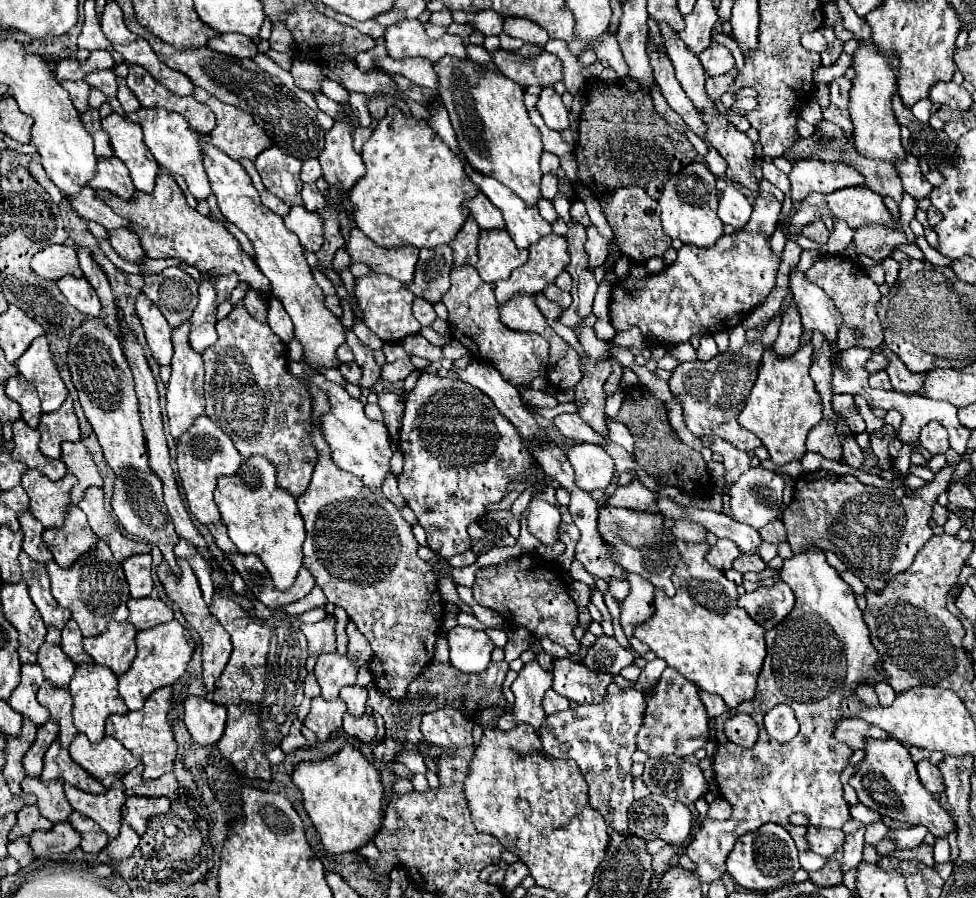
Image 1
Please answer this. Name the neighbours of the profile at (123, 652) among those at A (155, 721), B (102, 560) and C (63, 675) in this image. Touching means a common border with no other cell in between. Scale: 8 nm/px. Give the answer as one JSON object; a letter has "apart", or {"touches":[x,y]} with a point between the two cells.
{"A":"apart","B":{"touches":[105,629]},"C":"apart"}

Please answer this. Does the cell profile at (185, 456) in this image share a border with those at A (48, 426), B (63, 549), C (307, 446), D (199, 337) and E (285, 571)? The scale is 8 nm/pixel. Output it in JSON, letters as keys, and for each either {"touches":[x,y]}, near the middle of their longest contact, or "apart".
{"A":"apart","B":"apart","C":{"touches":[225,434]},"D":"apart","E":{"touches":[216,484]}}

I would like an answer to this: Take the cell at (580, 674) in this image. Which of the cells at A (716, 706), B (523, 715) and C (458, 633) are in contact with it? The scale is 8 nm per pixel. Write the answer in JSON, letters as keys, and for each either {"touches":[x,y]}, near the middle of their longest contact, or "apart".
{"A":"apart","B":{"touches":[552,678]},"C":"apart"}

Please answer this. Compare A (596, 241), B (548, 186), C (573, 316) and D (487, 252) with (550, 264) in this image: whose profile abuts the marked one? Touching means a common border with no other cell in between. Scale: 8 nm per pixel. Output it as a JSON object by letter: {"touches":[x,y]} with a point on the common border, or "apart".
{"A":"apart","B":"apart","C":{"touches":[568,252]},"D":{"touches":[515,268]}}

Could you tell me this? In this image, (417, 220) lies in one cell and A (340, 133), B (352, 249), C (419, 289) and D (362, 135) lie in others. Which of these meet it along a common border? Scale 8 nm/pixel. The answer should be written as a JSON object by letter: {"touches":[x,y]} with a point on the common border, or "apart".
{"A":{"touches":[359,177]},"B":{"touches":[383,246]},"C":{"touches":[434,246]},"D":{"touches":[366,140]}}

